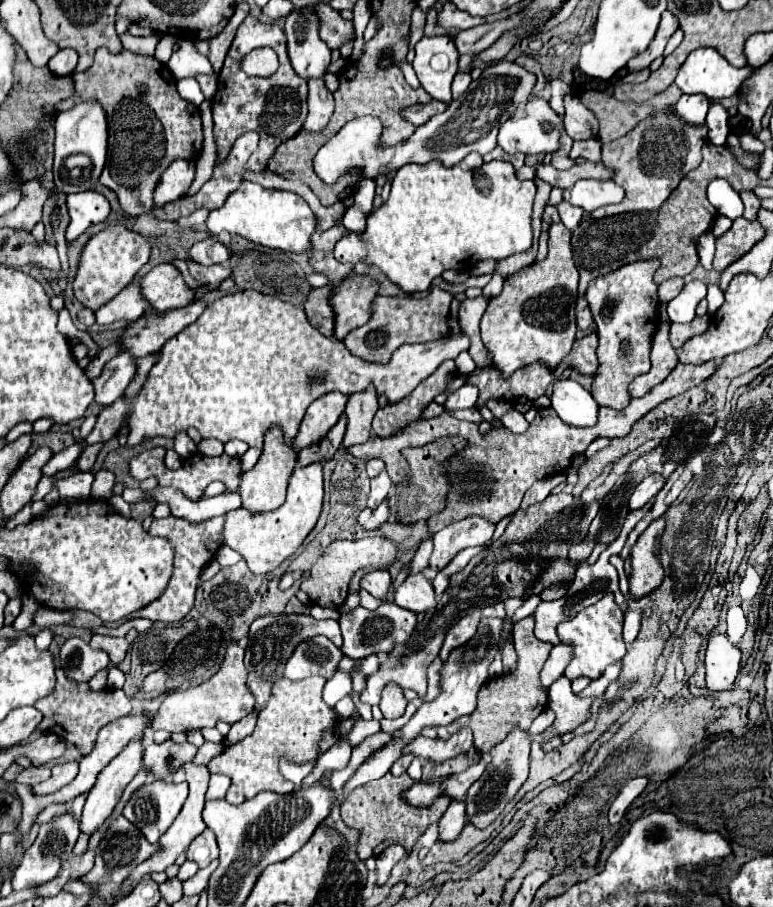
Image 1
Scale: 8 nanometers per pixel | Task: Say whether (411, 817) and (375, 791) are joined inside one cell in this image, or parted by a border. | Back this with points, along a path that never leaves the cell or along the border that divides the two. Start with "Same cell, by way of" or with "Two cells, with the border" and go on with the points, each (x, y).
Same cell, by way of (384, 793)

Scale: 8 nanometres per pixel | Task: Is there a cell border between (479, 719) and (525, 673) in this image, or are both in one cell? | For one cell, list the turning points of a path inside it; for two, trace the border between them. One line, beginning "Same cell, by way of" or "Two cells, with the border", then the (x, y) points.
Same cell, by way of (492, 717)

